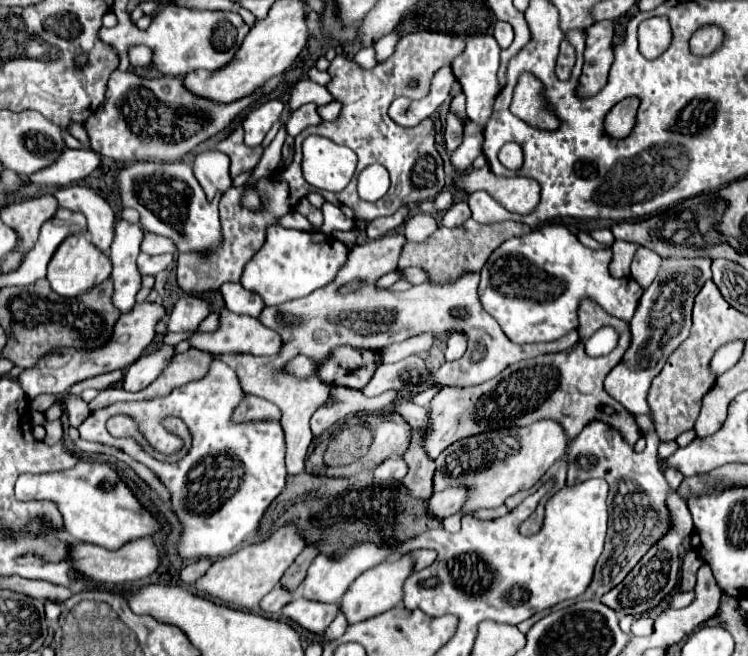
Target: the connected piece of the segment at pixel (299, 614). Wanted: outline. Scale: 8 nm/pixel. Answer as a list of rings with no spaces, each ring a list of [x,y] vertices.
[[[303,597],[293,599],[281,611],[287,619],[299,623],[301,627],[323,635],[327,625],[337,617],[339,603],[321,603],[321,601],[307,601]]]

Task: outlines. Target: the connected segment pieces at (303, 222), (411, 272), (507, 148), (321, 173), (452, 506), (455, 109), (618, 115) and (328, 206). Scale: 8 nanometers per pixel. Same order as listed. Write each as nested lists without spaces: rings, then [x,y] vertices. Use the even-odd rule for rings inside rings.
[[[297,211],[293,213],[287,213],[285,217],[281,217],[279,221],[283,227],[291,227],[291,229],[301,229],[301,231],[311,231],[313,227],[307,223],[307,219],[303,215],[299,215]]]
[[[409,267],[409,269],[403,269],[405,273],[405,279],[411,281],[413,285],[419,285],[419,281],[427,281],[427,271],[425,269],[419,269],[419,267]]]
[[[507,143],[501,147],[499,151],[499,161],[511,169],[511,171],[517,171],[523,167],[523,151],[521,151],[521,145],[517,143]]]
[[[309,135],[303,141],[301,171],[305,181],[315,189],[343,191],[351,181],[356,167],[357,155],[346,146],[335,145],[319,135]],[[343,151],[349,155],[343,157]]]
[[[463,485],[447,487],[447,489],[439,491],[439,493],[433,493],[433,497],[429,499],[431,515],[437,515],[439,519],[445,519],[445,517],[457,513],[465,505],[469,493],[471,493],[471,489],[467,489]]]
[[[459,93],[459,97],[453,97],[453,99],[451,99],[449,111],[451,111],[455,117],[459,117],[463,125],[469,123],[469,119],[465,117],[465,95],[463,95],[463,93]]]
[[[627,97],[627,99],[619,101],[605,117],[607,135],[611,135],[615,139],[629,137],[635,127],[635,121],[637,121],[637,107],[639,107],[637,97]]]
[[[325,203],[322,207],[324,227],[319,231],[330,235],[334,230],[347,231],[354,226],[354,222],[347,219],[338,205],[332,203]]]

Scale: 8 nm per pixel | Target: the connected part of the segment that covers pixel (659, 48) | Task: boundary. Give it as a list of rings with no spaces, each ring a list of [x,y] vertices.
[[[653,17],[639,25],[639,51],[647,59],[659,57],[671,43],[671,29],[665,17]]]

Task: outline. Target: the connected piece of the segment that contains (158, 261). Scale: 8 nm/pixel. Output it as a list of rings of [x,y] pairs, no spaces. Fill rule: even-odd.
[[[141,253],[137,259],[137,269],[141,275],[157,275],[173,263],[173,255],[147,255]]]

